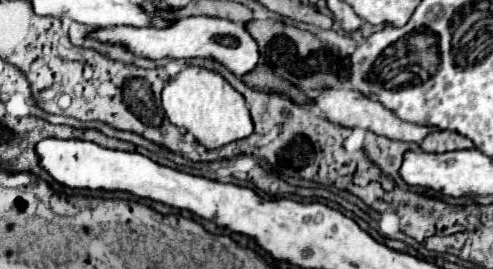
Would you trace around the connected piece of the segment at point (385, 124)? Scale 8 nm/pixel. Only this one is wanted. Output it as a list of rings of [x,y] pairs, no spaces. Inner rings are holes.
[[[335,85],[331,89],[323,89],[315,99],[313,103],[323,111],[325,119],[333,125],[341,125],[341,127],[347,127],[347,129],[355,129],[355,127],[361,127],[361,129],[367,129],[367,131],[373,131],[375,135],[381,135],[381,137],[387,137],[387,139],[393,139],[393,141],[415,142],[419,146],[423,137],[427,133],[433,133],[437,129],[433,127],[421,127],[421,125],[413,125],[413,123],[407,123],[407,121],[401,121],[399,117],[395,117],[387,107],[383,107],[379,101],[371,101],[369,97],[361,95],[359,91],[353,91],[351,87],[347,85]]]

